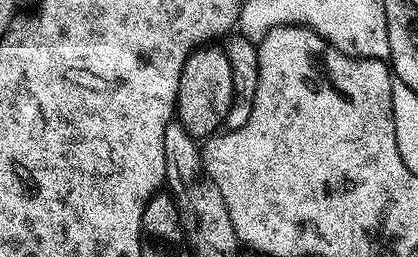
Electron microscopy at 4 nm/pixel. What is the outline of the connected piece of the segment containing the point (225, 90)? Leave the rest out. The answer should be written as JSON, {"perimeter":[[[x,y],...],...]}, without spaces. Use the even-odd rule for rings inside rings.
{"perimeter":[[[212,47],[195,48],[184,62],[184,70],[180,74],[176,120],[195,138],[209,138],[215,135],[225,125],[228,110],[234,105],[232,66],[228,64],[228,54],[225,47]]]}

